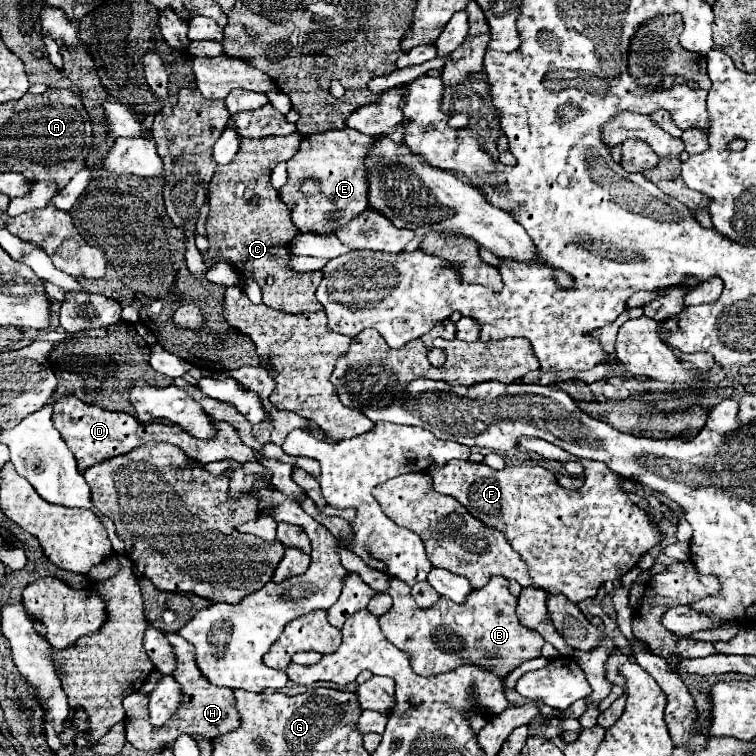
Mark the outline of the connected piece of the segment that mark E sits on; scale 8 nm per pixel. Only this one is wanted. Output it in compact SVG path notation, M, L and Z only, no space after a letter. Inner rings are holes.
M333 130L333 132L325 132L325 134L311 134L305 136L301 142L301 148L297 150L297 154L287 162L287 184L279 190L279 198L283 204L287 204L287 208L291 210L291 218L297 224L297 228L301 228L301 232L335 232L337 224L347 224L351 220L351 216L357 216L359 212L363 212L367 208L367 198L369 198L369 170L365 166L365 160L373 148L373 144L377 144L375 136L363 134L359 130ZM305 178L317 178L321 182L321 192L315 196L305 196L299 190L301 180Z

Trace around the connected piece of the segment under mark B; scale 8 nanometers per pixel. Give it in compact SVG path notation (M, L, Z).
M493 576L493 580L489 580L487 586L479 588L479 590L473 590L463 604L457 604L457 602L441 596L437 600L437 604L433 604L431 608L425 608L425 610L417 608L415 600L409 594L409 586L403 580L391 578L387 592L393 598L393 606L391 606L389 612L379 616L379 626L381 626L381 630L383 630L383 634L387 636L389 642L393 642L399 650L409 654L411 668L419 676L443 674L443 672L455 670L461 664L473 662L473 664L491 668L493 672L499 672L501 678L505 678L521 662L533 660L533 658L537 658L541 654L541 646L543 646L545 640L535 630L529 630L529 628L519 624L517 614L515 614L517 598L509 592L507 580L503 576Z

